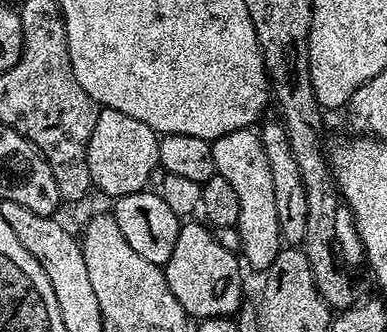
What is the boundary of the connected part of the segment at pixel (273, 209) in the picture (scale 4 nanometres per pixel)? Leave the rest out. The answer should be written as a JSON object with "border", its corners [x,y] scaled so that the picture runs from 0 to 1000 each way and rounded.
{"border":[[[625,383],[602,401],[581,401],[571,413],[561,413],[550,422],[545,446],[550,449],[556,524],[581,533],[581,545],[592,545],[592,557],[602,557],[623,617],[623,654],[612,681],[623,702],[625,777],[633,783],[636,801],[641,792],[643,801],[661,804],[669,822],[687,819],[690,807],[700,804],[705,786],[721,771],[734,729],[716,678],[716,614],[705,581],[705,530],[695,512],[695,482],[685,473],[685,437],[674,437],[667,392]]]}

